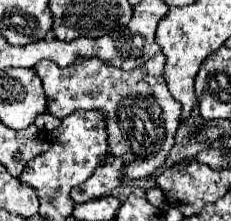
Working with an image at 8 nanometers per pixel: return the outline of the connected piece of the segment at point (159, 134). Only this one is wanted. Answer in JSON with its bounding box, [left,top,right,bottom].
[35,55,181,179]

